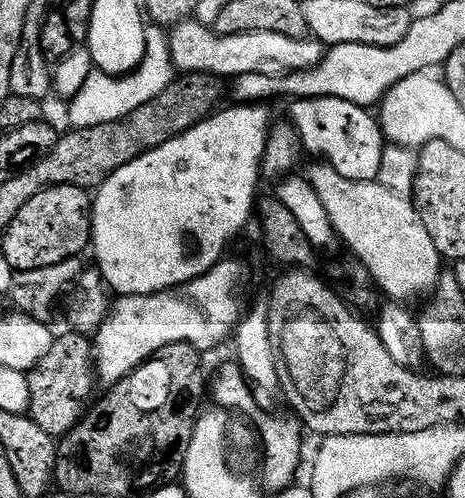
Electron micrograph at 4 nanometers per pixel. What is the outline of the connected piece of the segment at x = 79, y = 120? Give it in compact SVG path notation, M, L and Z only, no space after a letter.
M151 23L144 30L144 54L139 66L121 77L94 68L79 90L69 97L67 123L73 128L85 128L116 121L164 90L171 83L175 72L169 54L167 31L161 25Z

